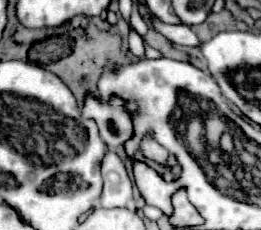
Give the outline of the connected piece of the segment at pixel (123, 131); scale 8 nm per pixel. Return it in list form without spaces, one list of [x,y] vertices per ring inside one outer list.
[[[88,96],[82,114],[84,118],[96,122],[102,140],[112,150],[116,150],[120,144],[128,142],[134,136],[128,104],[120,98],[112,98],[110,102],[104,102],[104,100],[96,100],[94,96]]]

